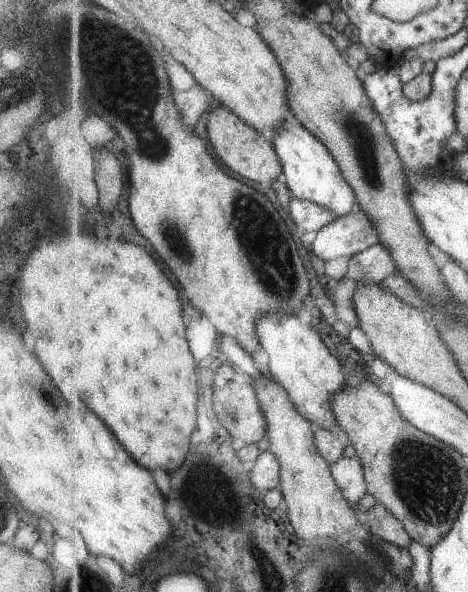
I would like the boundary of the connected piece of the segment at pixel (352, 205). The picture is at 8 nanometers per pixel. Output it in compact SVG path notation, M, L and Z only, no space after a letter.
M287 122L274 130L274 147L283 166L287 188L295 198L316 203L333 212L336 219L358 210L357 196L343 175L337 160L320 139L300 123Z

